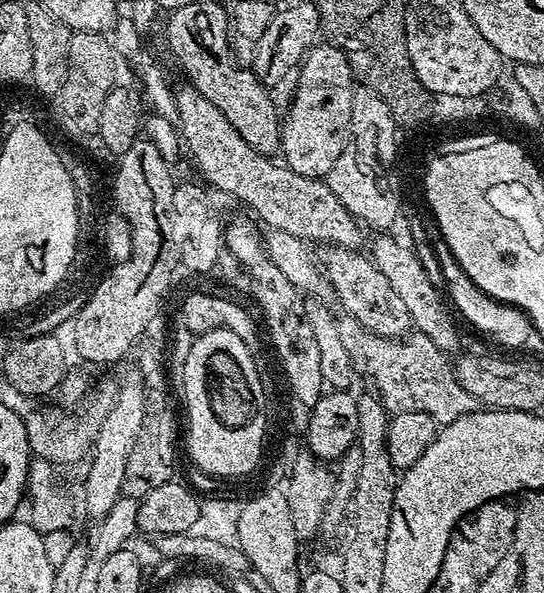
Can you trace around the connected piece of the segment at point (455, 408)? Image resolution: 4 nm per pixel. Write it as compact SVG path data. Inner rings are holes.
M344 313L337 316L337 329L355 370L362 372L363 369L387 412L428 413L443 427L477 410L478 400L464 389L451 364L449 367L446 363L443 348L438 347L427 332L416 331L408 338L385 338L364 331Z

